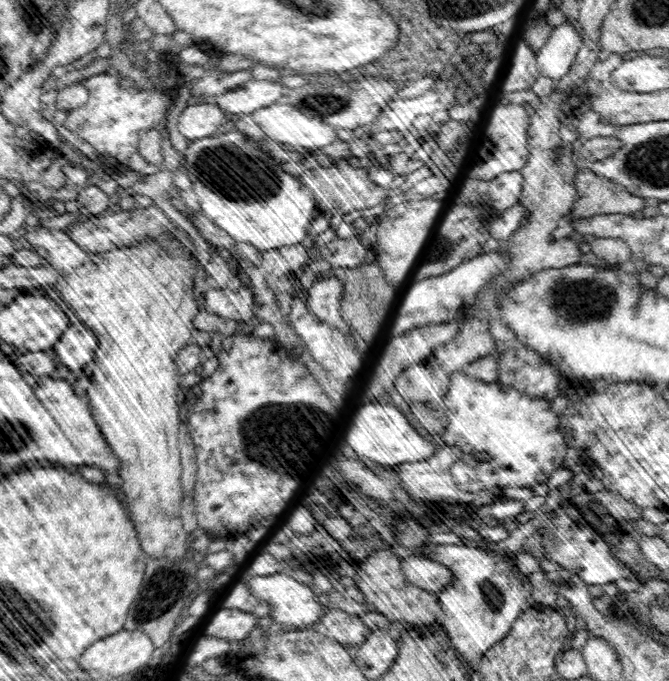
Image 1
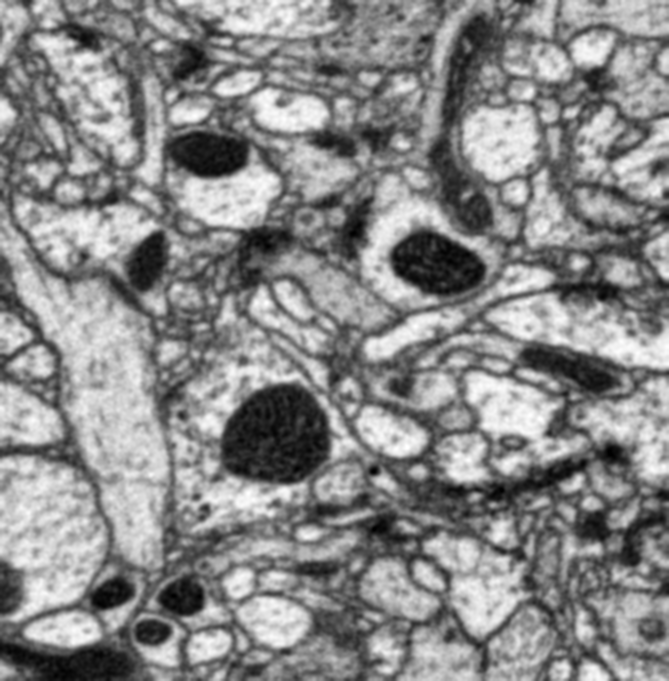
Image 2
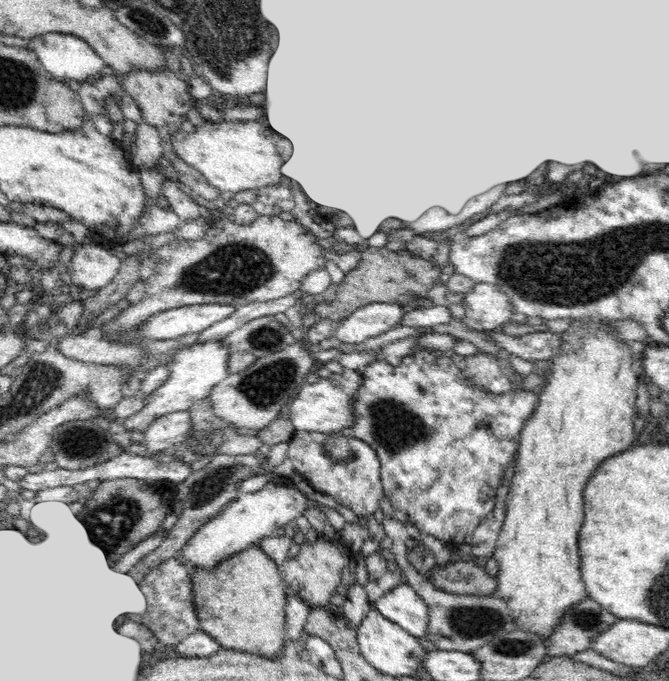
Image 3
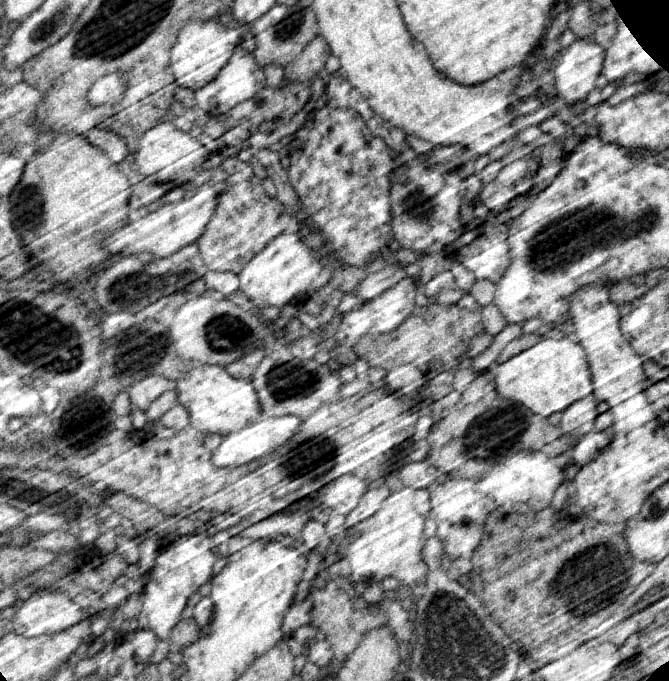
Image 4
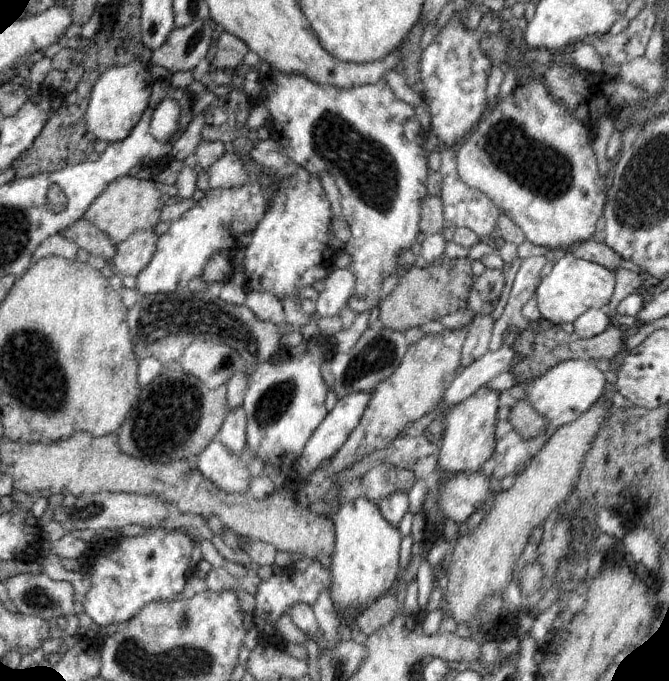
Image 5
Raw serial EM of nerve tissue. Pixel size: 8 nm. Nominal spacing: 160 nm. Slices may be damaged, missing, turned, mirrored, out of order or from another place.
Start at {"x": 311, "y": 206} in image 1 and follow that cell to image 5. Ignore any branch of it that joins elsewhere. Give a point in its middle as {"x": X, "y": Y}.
{"x": 576, "y": 285}

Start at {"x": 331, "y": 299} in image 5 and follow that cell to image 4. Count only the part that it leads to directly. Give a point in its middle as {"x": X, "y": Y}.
{"x": 375, "y": 283}

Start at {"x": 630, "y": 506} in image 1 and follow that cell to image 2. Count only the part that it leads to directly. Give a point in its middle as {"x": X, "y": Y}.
{"x": 613, "y": 487}

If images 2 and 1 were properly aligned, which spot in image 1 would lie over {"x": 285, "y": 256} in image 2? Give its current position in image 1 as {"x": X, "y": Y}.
{"x": 311, "y": 272}

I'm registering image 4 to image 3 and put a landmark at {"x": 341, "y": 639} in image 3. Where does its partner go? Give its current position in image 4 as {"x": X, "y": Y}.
{"x": 149, "y": 95}

